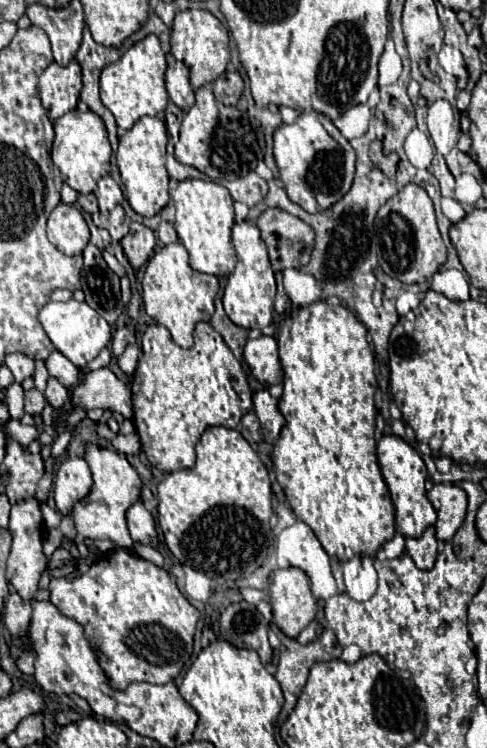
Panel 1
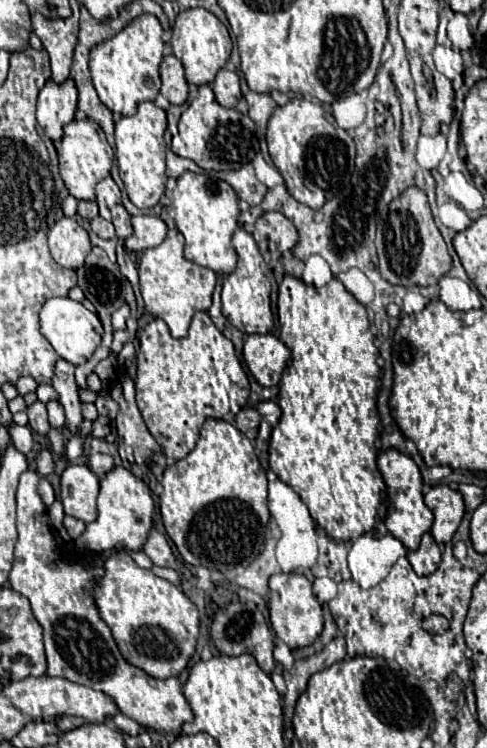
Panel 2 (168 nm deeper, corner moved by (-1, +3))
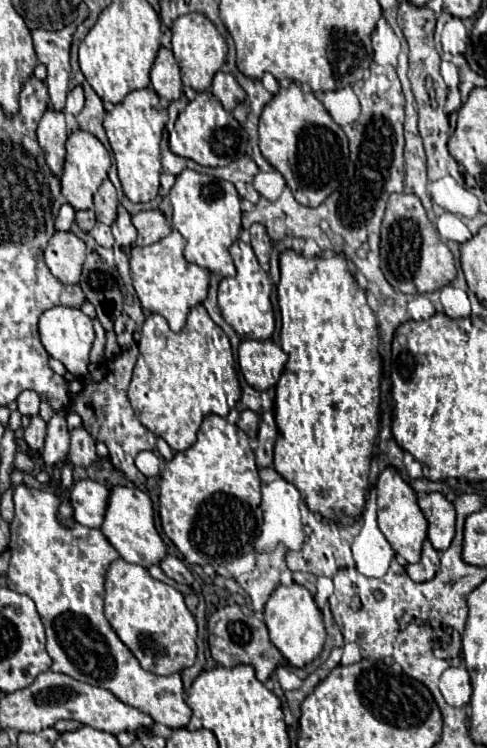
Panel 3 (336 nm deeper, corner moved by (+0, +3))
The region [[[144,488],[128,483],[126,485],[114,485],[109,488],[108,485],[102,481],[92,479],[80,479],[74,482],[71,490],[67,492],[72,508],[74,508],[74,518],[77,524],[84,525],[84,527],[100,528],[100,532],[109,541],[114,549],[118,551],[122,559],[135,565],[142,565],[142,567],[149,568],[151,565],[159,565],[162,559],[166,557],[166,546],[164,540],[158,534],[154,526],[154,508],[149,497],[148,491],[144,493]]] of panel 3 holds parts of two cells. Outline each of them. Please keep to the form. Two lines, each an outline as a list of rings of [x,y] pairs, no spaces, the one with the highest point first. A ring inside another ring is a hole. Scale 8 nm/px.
[[[87,478],[74,482],[67,494],[74,508],[77,524],[100,528],[106,511],[108,493],[109,487],[102,481]]]
[[[132,483],[126,485],[118,484],[109,488],[106,511],[102,525],[100,526],[100,532],[102,532],[109,543],[114,546],[114,549],[118,551],[122,559],[128,561],[128,563],[149,568],[151,565],[159,565],[162,562],[162,559],[166,557],[167,548],[164,540],[158,534],[158,531],[154,526],[154,508],[151,497],[149,497],[148,491],[145,493],[144,491],[140,491],[143,489],[144,488],[142,487],[132,485]]]

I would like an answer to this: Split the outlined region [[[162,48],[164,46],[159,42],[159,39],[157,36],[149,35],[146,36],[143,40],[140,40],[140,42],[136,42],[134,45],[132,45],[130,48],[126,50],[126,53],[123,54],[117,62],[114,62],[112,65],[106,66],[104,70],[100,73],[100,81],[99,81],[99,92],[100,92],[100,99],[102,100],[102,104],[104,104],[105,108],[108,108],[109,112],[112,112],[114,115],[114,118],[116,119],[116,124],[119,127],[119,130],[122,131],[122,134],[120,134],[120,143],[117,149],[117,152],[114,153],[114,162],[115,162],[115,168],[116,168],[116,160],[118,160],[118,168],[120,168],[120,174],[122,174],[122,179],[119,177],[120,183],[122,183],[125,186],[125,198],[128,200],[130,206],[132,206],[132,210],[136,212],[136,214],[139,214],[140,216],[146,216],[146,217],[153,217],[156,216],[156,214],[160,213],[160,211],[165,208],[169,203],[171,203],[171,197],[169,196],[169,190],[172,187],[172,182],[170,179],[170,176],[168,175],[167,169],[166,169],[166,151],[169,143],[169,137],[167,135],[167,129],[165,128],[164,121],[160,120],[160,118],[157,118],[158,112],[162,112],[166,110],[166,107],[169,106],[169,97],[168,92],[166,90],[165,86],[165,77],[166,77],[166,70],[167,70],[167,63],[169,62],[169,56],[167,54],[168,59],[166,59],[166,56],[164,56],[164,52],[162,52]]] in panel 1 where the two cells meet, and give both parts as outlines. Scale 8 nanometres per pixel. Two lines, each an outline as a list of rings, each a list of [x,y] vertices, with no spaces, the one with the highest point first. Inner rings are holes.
[[[146,36],[143,40],[136,42],[128,48],[126,53],[123,54],[117,62],[106,66],[106,68],[100,73],[100,99],[105,108],[108,108],[108,111],[112,112],[116,119],[116,124],[122,132],[130,130],[140,118],[144,116],[156,117],[158,112],[162,112],[162,110],[165,111],[166,107],[169,106],[168,92],[165,86],[169,56],[167,54],[168,59],[166,59],[164,52],[162,52],[162,48],[164,48],[164,46],[159,42],[157,36]]]
[[[144,116],[125,132],[120,134],[120,143],[117,152],[114,153],[114,162],[116,168],[116,160],[118,160],[118,168],[120,168],[119,177],[120,183],[125,186],[125,198],[128,200],[132,210],[140,216],[153,217],[171,203],[171,197],[169,196],[169,190],[172,187],[170,176],[166,169],[166,151],[169,143],[169,137],[167,135],[167,129],[165,128],[164,121],[157,117]]]

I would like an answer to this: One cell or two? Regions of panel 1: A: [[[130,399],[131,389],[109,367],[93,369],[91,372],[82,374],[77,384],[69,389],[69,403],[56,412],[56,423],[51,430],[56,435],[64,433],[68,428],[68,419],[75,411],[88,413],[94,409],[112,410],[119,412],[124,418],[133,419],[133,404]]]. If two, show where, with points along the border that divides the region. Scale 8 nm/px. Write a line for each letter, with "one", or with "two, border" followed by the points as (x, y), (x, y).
A: one

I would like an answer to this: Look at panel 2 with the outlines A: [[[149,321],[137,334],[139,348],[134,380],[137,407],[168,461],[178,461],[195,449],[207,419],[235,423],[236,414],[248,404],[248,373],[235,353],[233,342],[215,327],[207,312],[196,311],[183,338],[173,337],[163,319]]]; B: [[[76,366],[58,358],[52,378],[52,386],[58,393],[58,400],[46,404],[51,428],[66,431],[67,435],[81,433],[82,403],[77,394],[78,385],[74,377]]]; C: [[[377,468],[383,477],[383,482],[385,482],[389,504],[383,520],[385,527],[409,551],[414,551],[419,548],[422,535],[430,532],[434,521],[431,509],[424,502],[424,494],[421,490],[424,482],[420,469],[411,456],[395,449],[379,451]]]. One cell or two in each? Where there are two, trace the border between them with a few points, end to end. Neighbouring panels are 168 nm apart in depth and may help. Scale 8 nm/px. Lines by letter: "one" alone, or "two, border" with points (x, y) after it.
A: one
B: two, border (58, 400), (65, 413), (65, 430)
C: one

